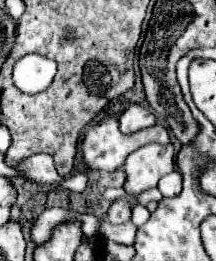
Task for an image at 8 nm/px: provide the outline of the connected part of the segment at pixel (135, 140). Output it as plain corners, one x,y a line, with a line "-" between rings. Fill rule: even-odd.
106,117
86,133
82,145
84,161
90,169
96,171
116,171
124,165
124,159
132,151
140,149
150,141
168,145
171,140
166,127
156,124
134,135
122,135
118,131
118,121
114,117

